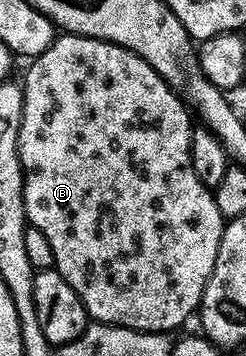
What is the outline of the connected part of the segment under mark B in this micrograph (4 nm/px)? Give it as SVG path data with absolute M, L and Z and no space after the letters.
M64 33L63 35L57 36L56 40L52 42L52 46L46 52L40 53L29 65L32 66L29 67L24 81L22 80L24 111L21 115L19 138L20 165L24 170L24 215L27 224L31 228L42 231L42 235L46 235L46 240L50 243L50 247L54 251L54 268L60 272L62 279L66 279L66 283L70 283L70 287L74 287L78 299L82 299L88 316L93 322L117 325L122 328L132 328L139 332L171 334L173 332L172 329L178 328L191 313L193 316L199 310L200 300L206 291L206 283L214 271L214 259L218 259L218 243L222 239L222 231L226 224L226 218L218 211L215 192L207 189L198 179L198 175L194 175L194 167L190 163L190 139L192 138L194 121L190 116L190 110L187 104L164 82L162 75L158 75L158 71L154 71L154 67L150 67L150 63L146 63L146 59L142 59L137 53L130 51L126 47L115 45L109 41L103 41L97 37L80 37L76 33Z

